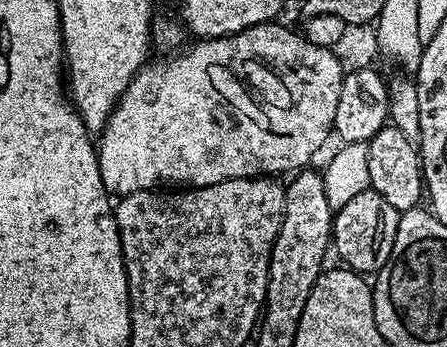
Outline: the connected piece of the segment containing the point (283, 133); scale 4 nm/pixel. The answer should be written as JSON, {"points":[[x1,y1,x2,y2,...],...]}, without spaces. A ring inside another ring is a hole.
{"points":[[279,24,254,25,245,31,234,33,228,37,199,39,194,42,196,45,188,44,182,51,159,59,163,61,151,59,144,63,133,75,129,87,125,87,121,99,109,115,107,126,101,131,100,137,103,138,100,141,98,138,97,141,99,170,108,194,128,197,130,193,160,187,200,189,229,179,283,175,279,173,291,175,306,168,311,163,311,157,324,145,328,137,330,139,332,136,337,113,337,100,341,93,344,71,334,50,309,43,302,32,290,33,285,26]]}

